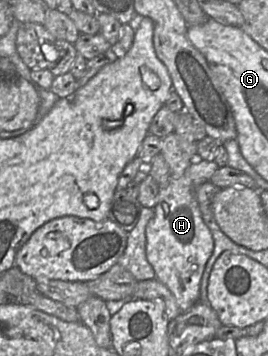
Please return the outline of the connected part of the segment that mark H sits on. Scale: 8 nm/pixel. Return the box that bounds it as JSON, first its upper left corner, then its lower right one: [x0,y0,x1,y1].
[146,160,219,313]

